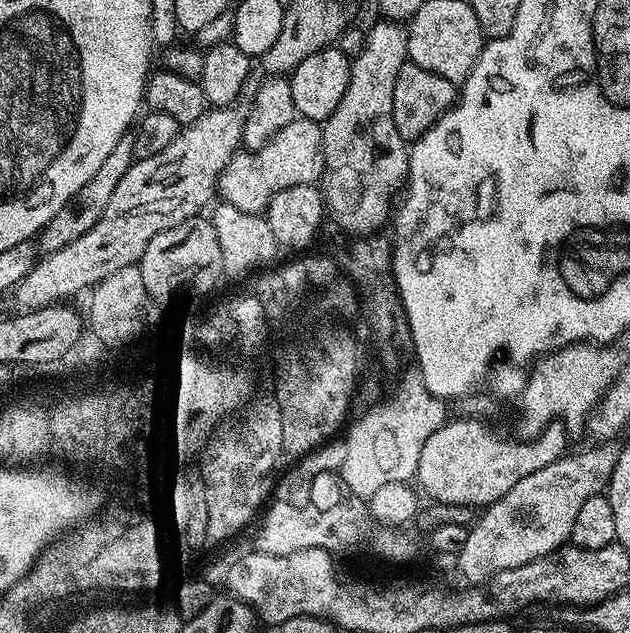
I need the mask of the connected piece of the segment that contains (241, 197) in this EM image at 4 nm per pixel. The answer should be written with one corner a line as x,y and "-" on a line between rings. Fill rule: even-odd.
297,116
264,147
235,153
220,175
216,193
222,201
232,203
232,207
240,207
240,211
265,214
272,195
284,191
284,187
321,182
324,166
326,159
322,150
322,125

